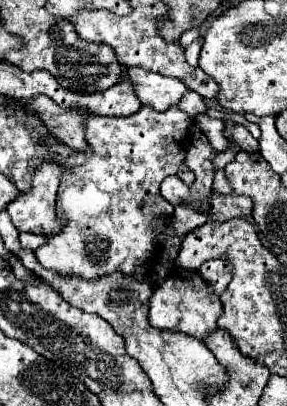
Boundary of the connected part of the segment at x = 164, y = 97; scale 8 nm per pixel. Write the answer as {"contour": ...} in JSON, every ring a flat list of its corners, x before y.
{"contour":[[127,68,127,78,131,80,141,104,151,106,159,112,179,104,179,100,187,92,187,86,179,78,161,76,155,72,147,72,143,68]]}

